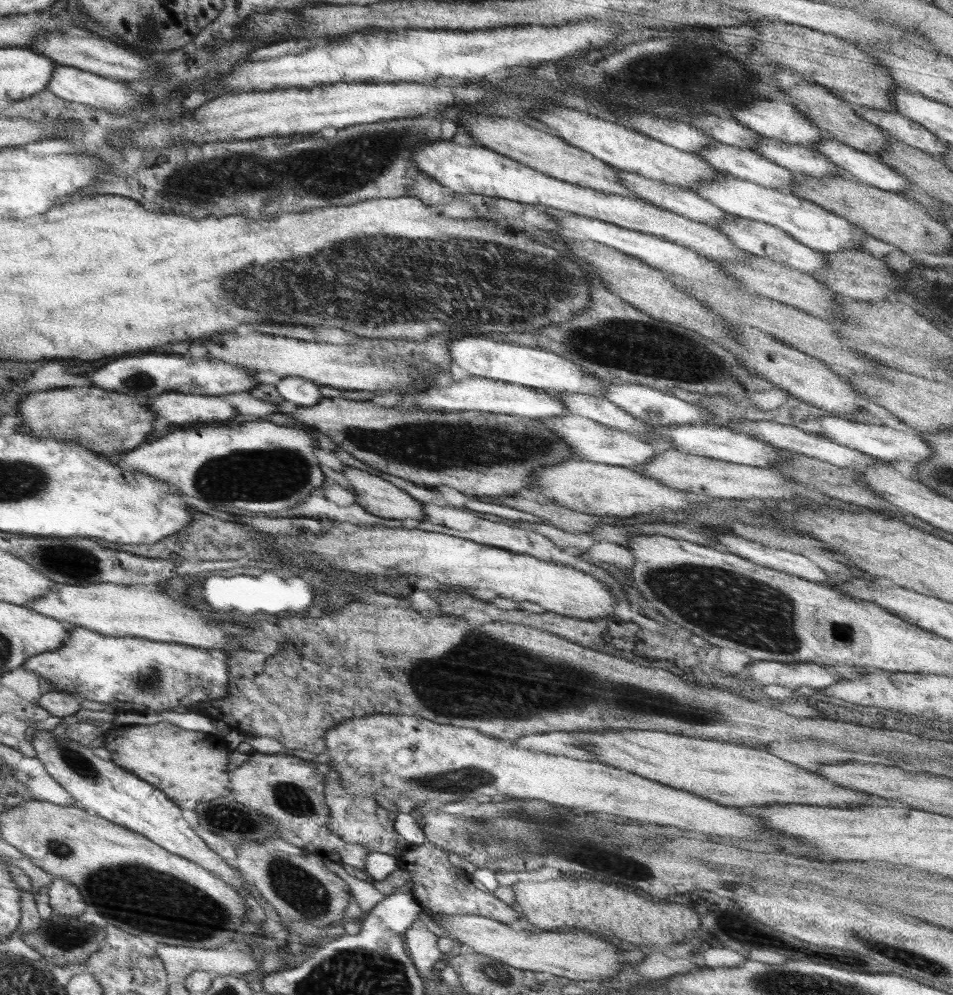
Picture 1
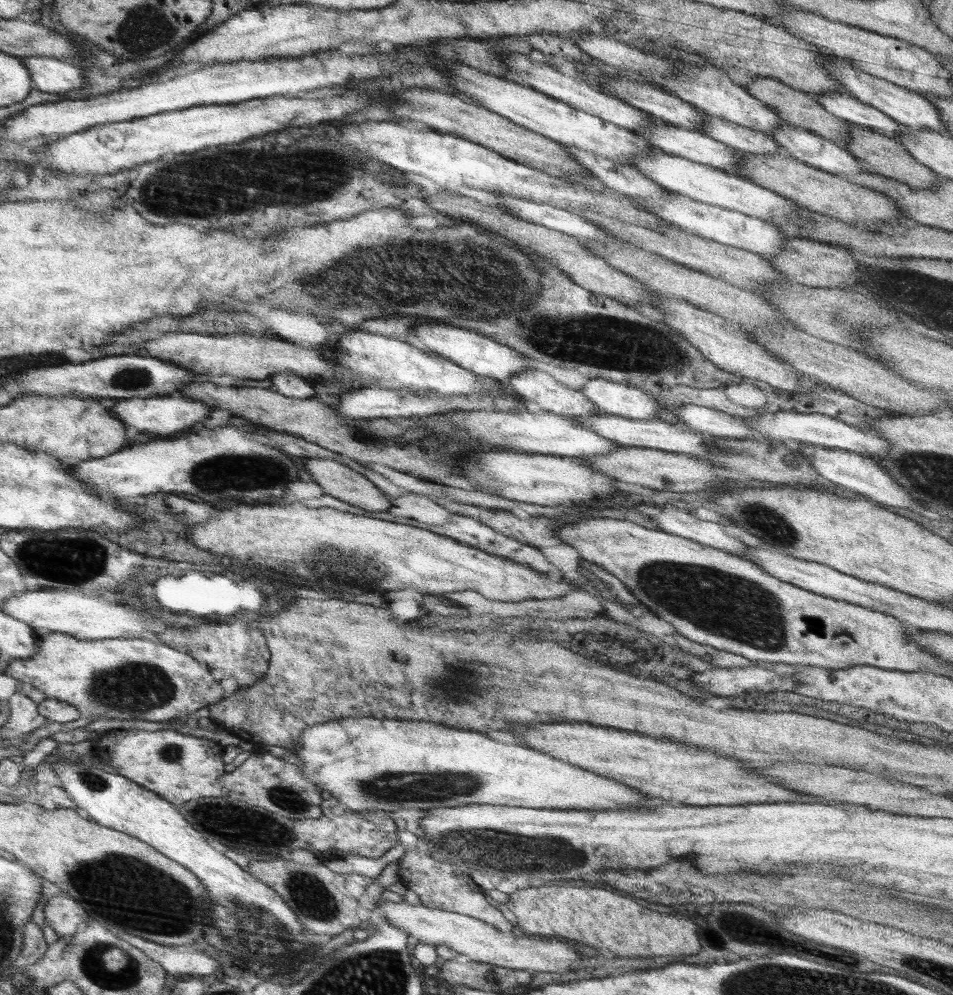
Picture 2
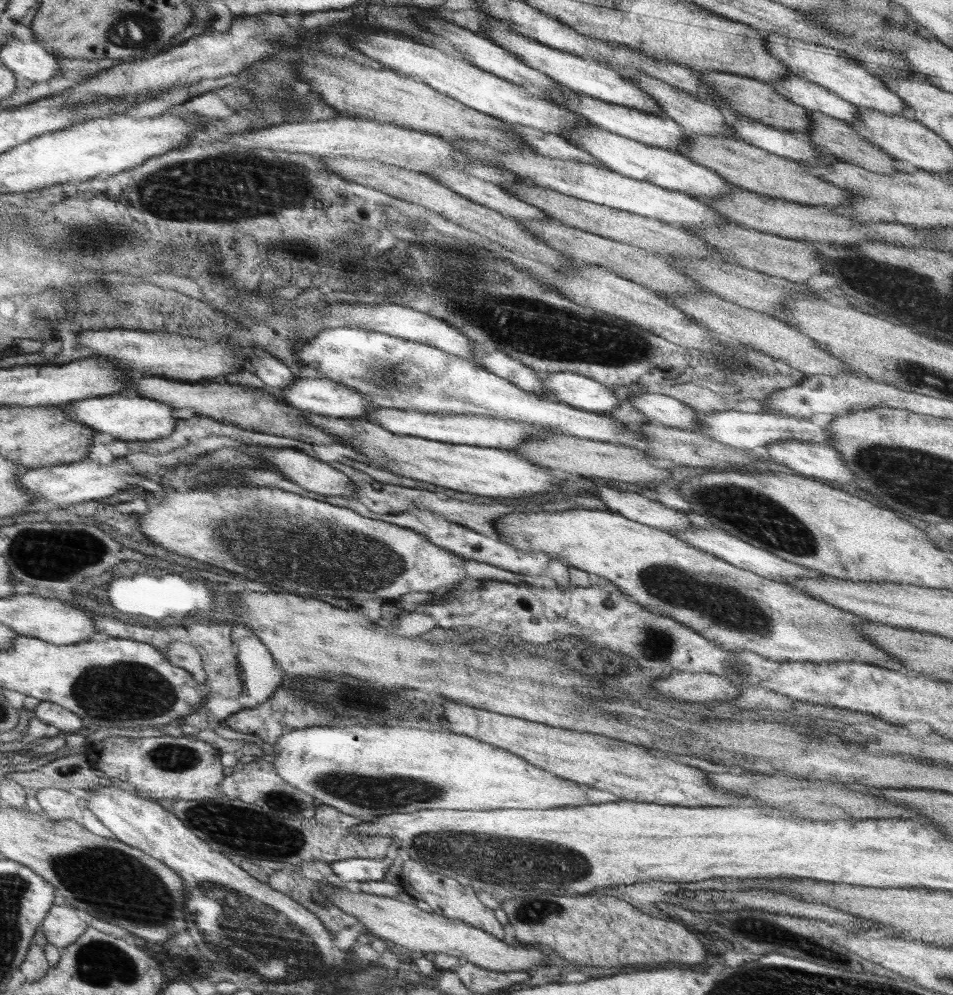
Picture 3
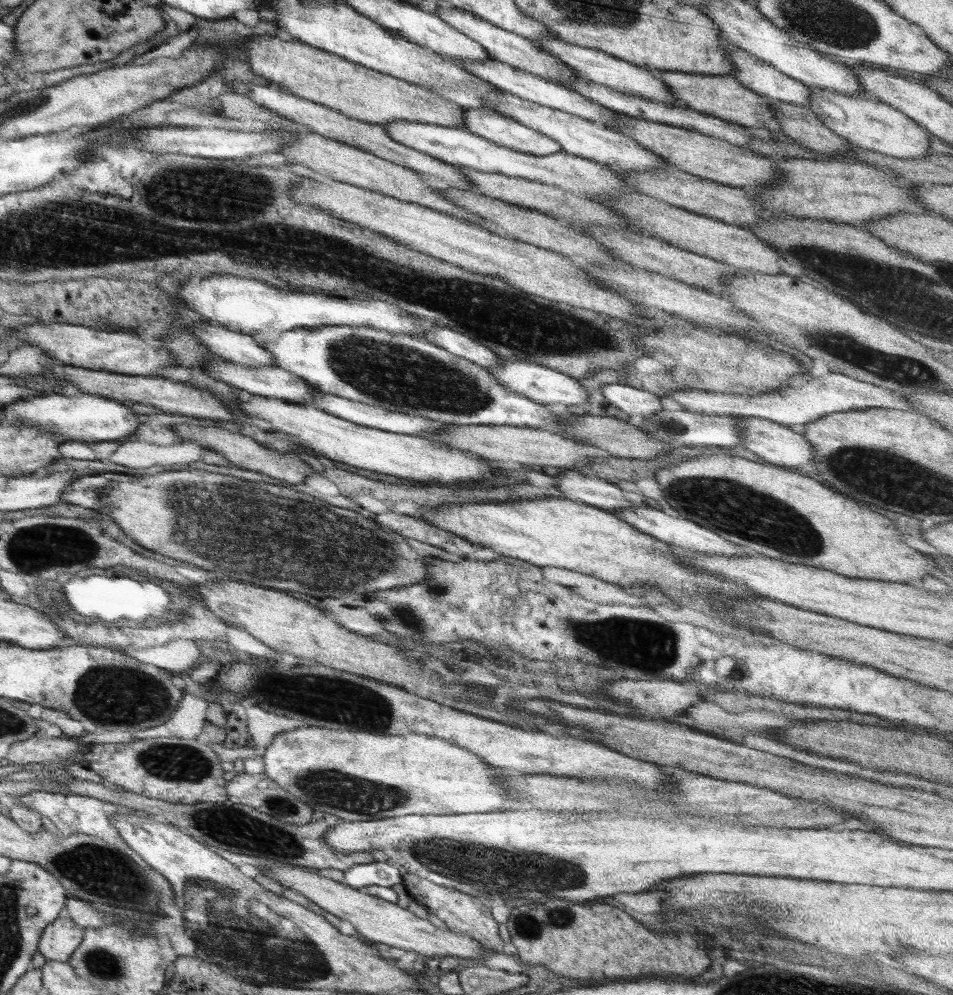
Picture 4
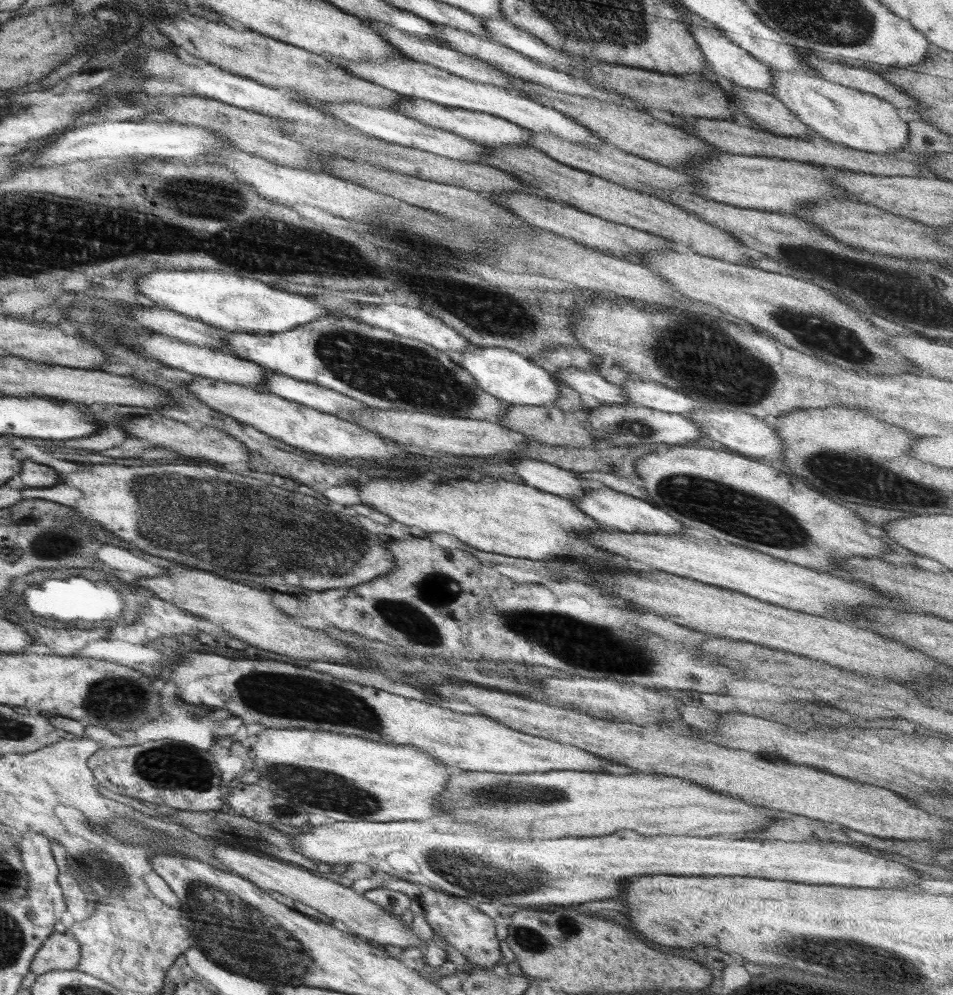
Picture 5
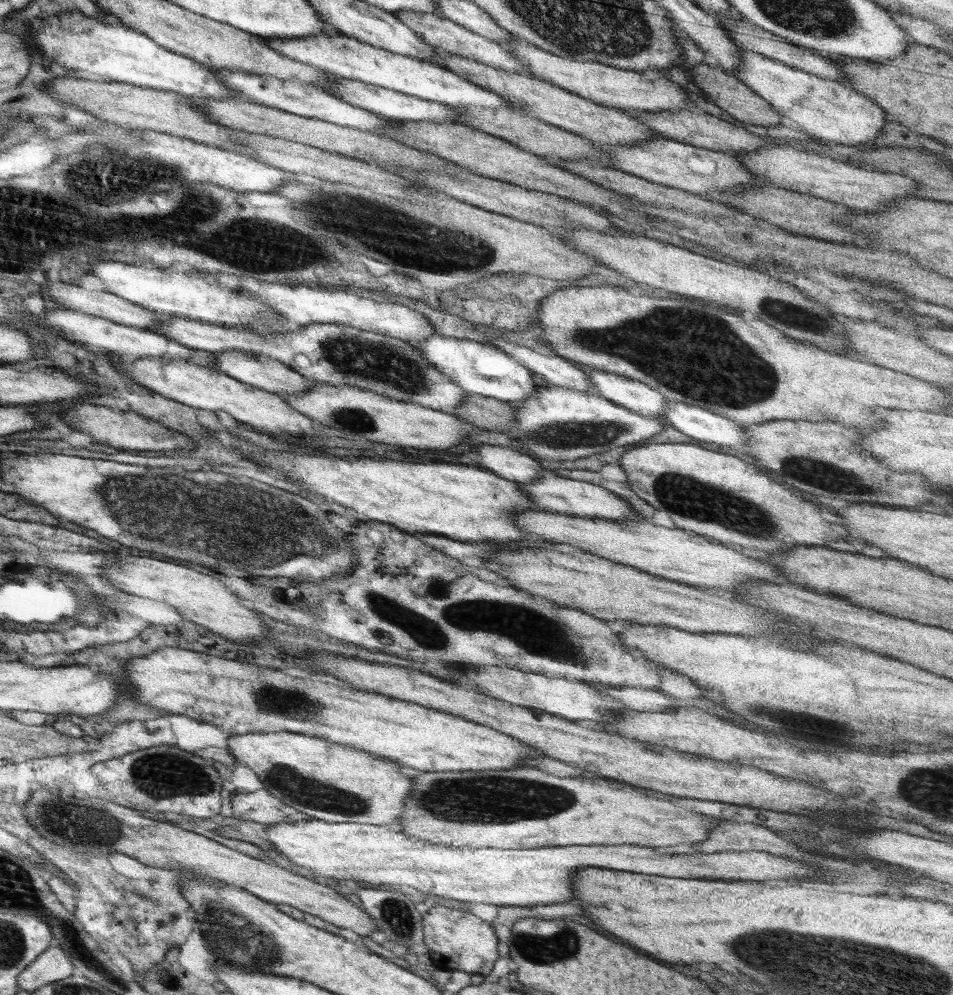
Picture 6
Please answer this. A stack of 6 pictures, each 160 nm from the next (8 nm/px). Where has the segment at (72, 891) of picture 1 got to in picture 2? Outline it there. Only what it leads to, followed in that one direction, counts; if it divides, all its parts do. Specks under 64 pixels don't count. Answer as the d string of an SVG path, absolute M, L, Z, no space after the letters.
M60 891L56 893L45 910L45 922L59 935L59 938L69 938L76 933L76 928L85 922L89 916L69 894Z

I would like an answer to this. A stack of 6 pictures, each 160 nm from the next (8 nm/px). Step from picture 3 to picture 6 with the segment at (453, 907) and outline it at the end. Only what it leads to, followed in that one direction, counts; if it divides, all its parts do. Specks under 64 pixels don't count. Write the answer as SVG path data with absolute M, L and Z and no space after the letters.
M444 906L430 908L422 919L425 944L428 954L433 960L434 967L444 971L463 970L468 974L487 976L494 968L494 962L499 955L499 940L496 937L493 925L469 912L454 910Z

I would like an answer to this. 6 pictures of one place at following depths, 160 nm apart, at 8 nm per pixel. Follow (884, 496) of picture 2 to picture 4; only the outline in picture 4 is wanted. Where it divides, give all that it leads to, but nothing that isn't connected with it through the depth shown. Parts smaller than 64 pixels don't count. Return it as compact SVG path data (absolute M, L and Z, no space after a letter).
M749 416L740 417L739 428L741 433L739 436L740 446L752 450L754 454L758 454L764 462L776 464L776 466L804 466L804 469L811 470L813 466L813 444L810 444L802 434L798 434L790 428L789 425L783 425L762 417Z

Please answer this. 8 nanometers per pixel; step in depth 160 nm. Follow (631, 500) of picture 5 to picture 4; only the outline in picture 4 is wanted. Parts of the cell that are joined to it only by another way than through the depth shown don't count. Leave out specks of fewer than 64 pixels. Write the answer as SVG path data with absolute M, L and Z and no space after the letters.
M643 504L637 507L628 507L625 509L614 509L612 512L618 518L625 520L628 524L631 524L634 528L637 528L640 532L645 532L658 540L670 543L674 545L677 549L696 551L698 553L712 553L724 556L734 556L734 555L748 555L750 552L738 546L728 540L714 534L712 530L708 528L702 528L700 524L692 522L692 520L684 520L684 518L672 517L662 510L655 509Z

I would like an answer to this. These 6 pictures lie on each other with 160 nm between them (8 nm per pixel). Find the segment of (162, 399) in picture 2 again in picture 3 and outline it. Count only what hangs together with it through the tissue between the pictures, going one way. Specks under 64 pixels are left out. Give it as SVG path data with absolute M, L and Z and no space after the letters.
M99 396L92 399L69 401L63 408L70 419L88 424L98 433L106 432L120 440L156 440L156 438L168 436L172 434L178 420L172 416L172 411L175 409L173 405L138 396L134 398Z

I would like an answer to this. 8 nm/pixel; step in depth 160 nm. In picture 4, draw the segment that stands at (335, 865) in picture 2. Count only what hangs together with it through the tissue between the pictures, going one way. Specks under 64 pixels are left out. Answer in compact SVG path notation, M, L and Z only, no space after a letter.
M388 860L351 866L344 873L343 880L345 885L359 890L363 890L365 886L370 885L391 887L402 882L403 879L398 868L388 863Z

